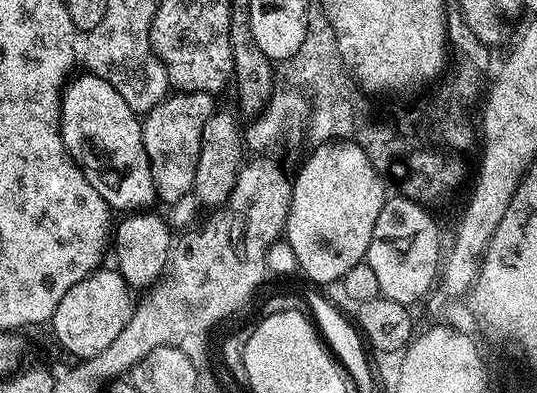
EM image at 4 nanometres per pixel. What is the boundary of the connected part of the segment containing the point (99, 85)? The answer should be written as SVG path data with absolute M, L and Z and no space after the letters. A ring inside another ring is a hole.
M87 71L81 77L67 82L60 98L60 134L68 154L86 175L90 187L102 195L108 208L113 211L144 211L153 200L157 200L156 181L152 178L152 165L148 155L142 131L141 118L106 83L106 79L96 77Z

